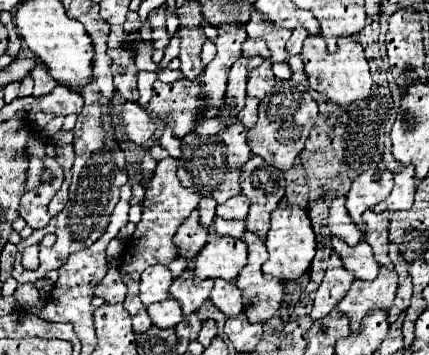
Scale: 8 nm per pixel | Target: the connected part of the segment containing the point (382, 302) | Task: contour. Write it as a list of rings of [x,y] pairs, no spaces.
[[[380,267],[380,273],[374,281],[360,281],[356,279],[352,287],[348,289],[346,297],[338,303],[338,309],[348,315],[350,329],[356,333],[360,329],[360,321],[372,307],[390,309],[398,287],[398,275],[396,271],[390,271],[386,267]]]

